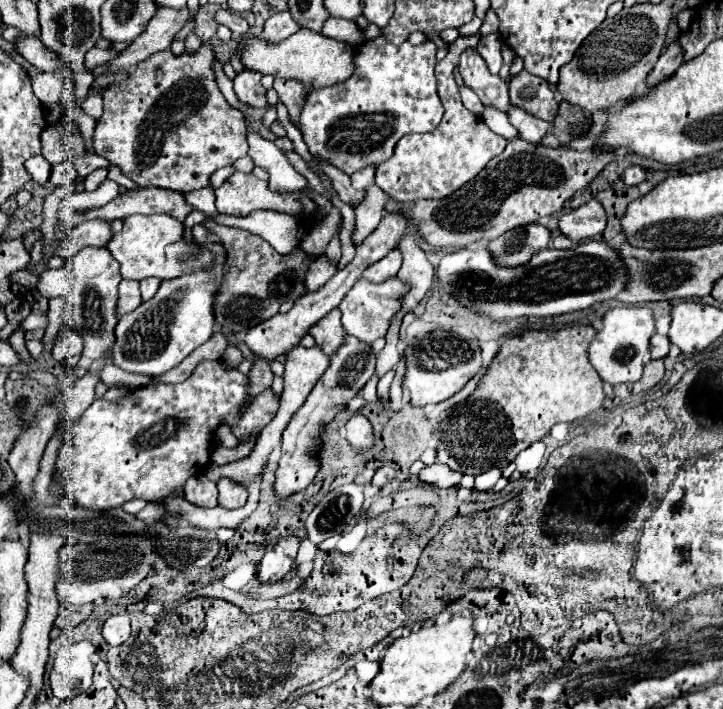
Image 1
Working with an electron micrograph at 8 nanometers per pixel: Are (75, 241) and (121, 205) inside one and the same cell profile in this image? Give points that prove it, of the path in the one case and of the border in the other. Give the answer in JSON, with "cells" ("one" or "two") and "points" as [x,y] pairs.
{"cells":"two","points":[[70,229],[76,227],[77,225],[80,225],[81,223],[88,222],[88,220],[96,220],[96,218],[107,220],[108,222],[112,223]]}

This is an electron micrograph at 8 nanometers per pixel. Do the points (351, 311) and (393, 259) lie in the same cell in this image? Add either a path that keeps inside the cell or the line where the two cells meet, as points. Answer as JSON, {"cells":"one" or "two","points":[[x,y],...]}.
{"cells":"two","points":[[361,279],[367,280],[368,282],[380,283],[385,282],[386,280],[388,280],[388,278],[397,277]]}

